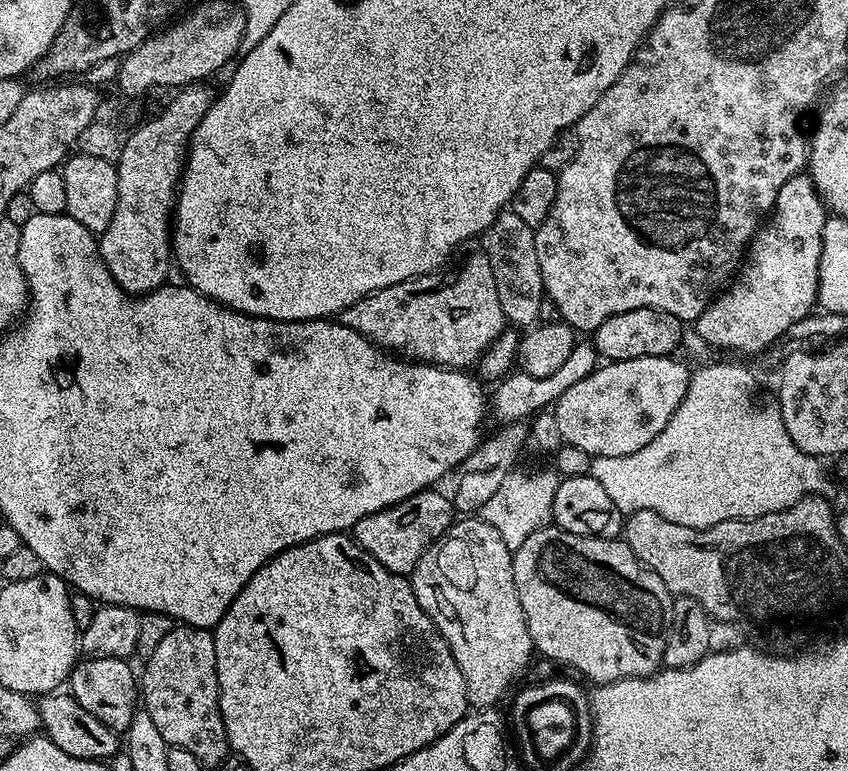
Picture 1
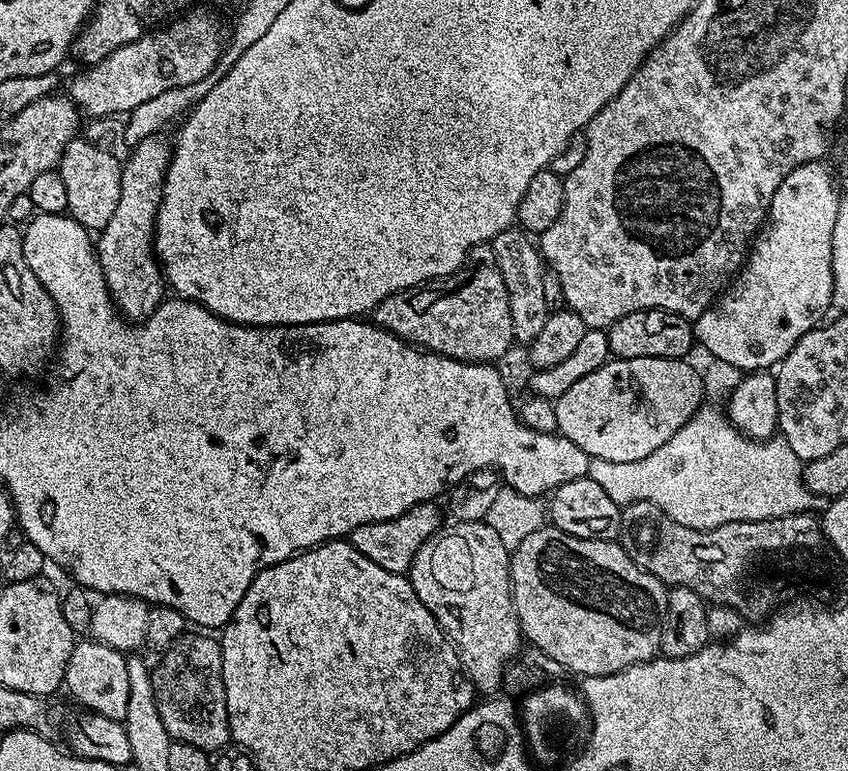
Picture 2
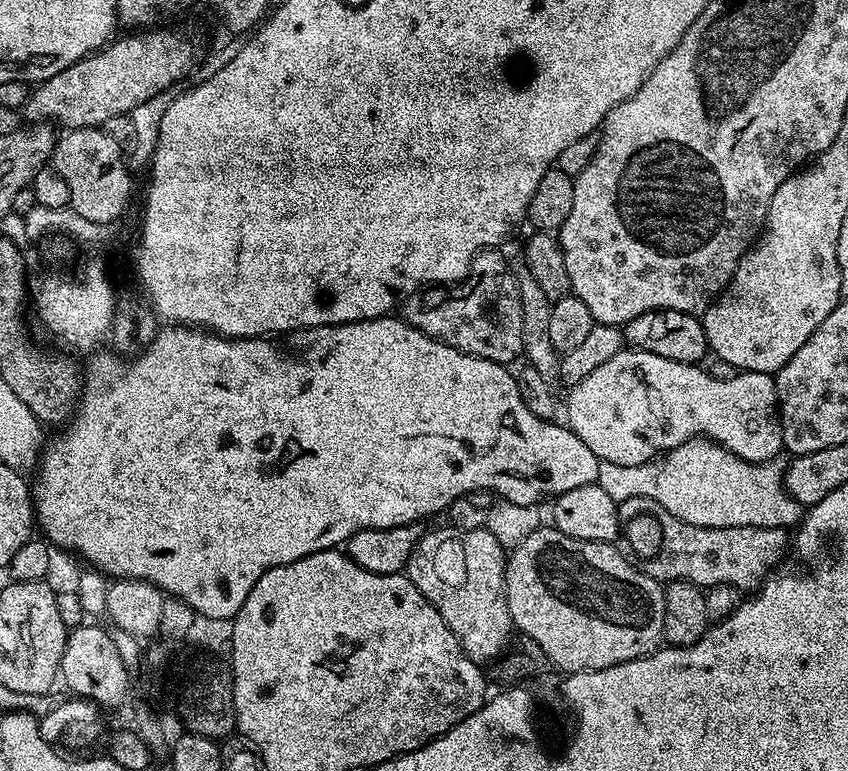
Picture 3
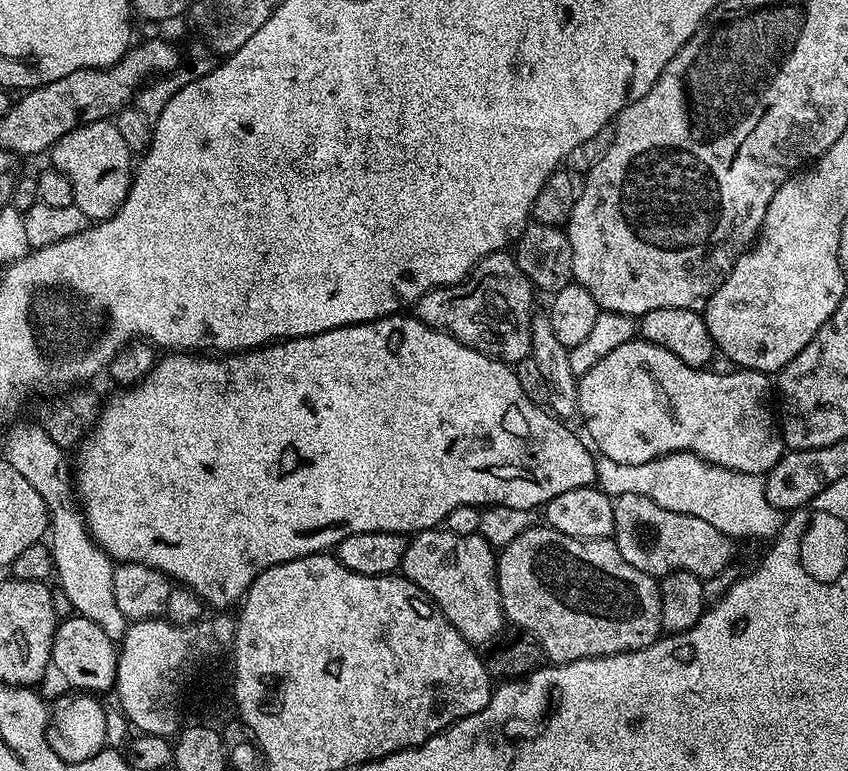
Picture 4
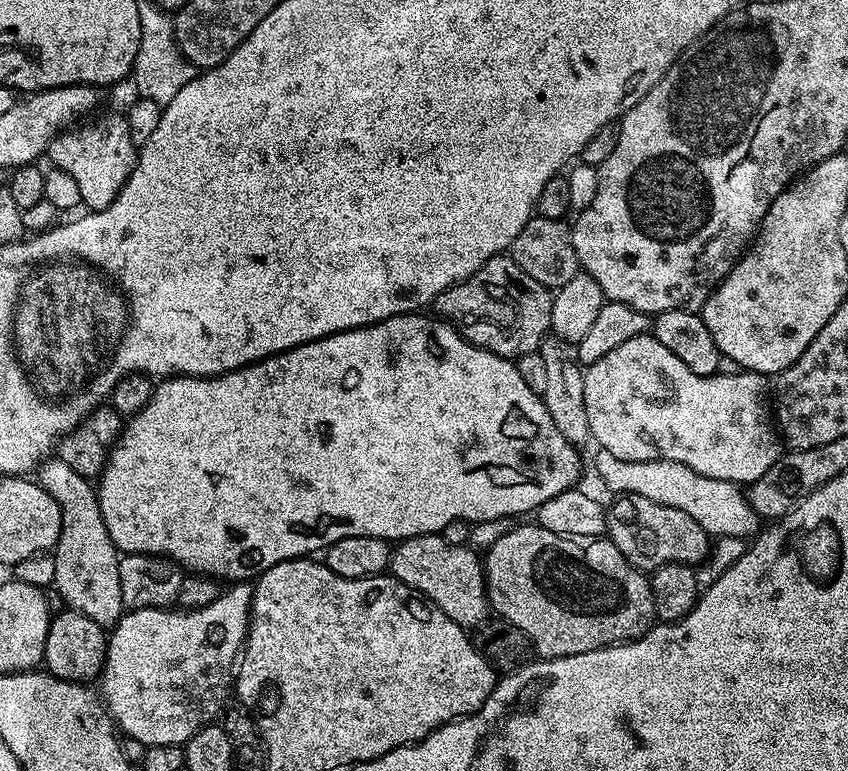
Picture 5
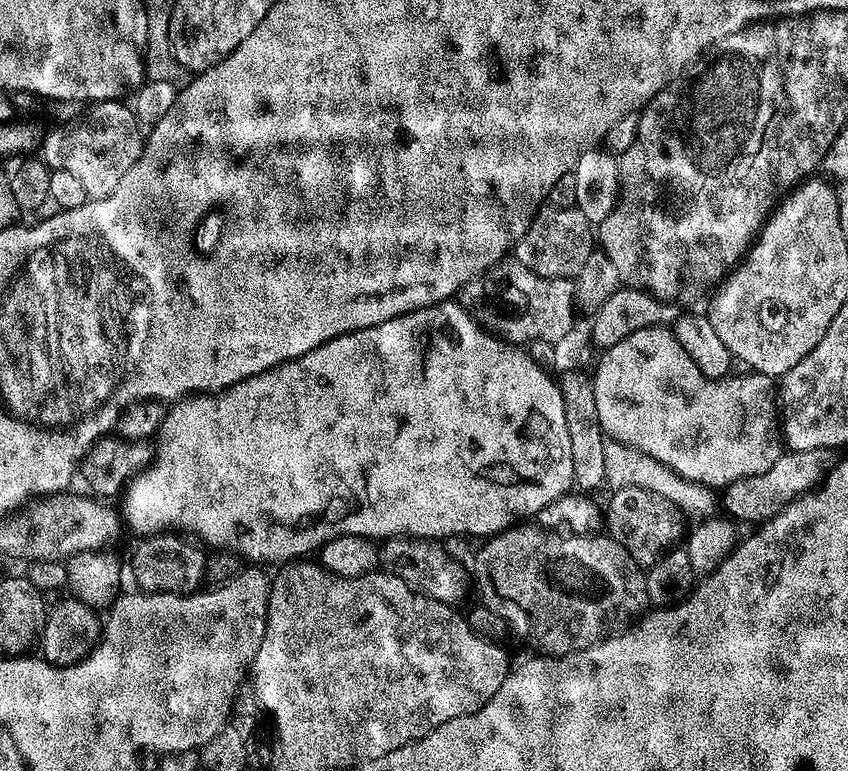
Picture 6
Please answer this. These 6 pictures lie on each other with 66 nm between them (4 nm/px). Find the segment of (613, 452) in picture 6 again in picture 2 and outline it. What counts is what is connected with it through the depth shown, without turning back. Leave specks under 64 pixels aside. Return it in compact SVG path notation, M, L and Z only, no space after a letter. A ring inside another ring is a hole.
M708 406L701 407L699 412L688 419L686 426L682 426L682 430L678 430L670 442L658 446L654 454L638 458L638 462L589 459L587 476L598 482L598 486L602 486L602 490L606 490L606 495L614 498L616 504L623 506L634 502L654 502L654 506L658 506L658 510L665 512L671 520L694 530L710 530L730 522L786 518L790 514L812 512L816 507L821 507L821 497L815 496L804 485L804 464L784 439L757 442L733 428L721 413L720 416Z

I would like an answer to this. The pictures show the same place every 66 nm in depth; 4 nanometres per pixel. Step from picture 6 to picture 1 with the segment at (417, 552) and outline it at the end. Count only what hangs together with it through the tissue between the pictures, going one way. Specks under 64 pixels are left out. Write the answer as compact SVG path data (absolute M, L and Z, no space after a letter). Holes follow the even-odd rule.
M460 518L453 522L449 528L421 554L418 566L410 574L410 583L414 594L418 598L418 606L422 606L424 613L432 619L434 626L440 631L442 638L450 646L450 650L454 654L454 662L458 662L458 670L462 670L462 678L466 678L466 698L468 699L468 703L476 710L488 710L496 706L496 703L503 698L504 691L515 682L516 675L518 675L520 671L521 675L534 660L534 649L532 647L532 639L530 638L530 630L526 626L526 614L522 614L522 602L518 602L518 590L514 586L512 554L513 552L506 546L506 542L502 542L498 530L494 530L494 526L490 526L485 520L479 518Z

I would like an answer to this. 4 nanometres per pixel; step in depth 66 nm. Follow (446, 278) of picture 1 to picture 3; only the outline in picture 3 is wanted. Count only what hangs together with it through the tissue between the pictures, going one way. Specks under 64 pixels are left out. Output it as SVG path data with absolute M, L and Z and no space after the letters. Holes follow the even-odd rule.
M500 250L479 252L472 260L472 271L463 280L447 286L425 286L403 301L402 319L413 324L430 338L454 346L471 356L486 358L495 364L511 365L511 360L520 360L524 351L522 342L522 302L517 277L512 277L508 264Z

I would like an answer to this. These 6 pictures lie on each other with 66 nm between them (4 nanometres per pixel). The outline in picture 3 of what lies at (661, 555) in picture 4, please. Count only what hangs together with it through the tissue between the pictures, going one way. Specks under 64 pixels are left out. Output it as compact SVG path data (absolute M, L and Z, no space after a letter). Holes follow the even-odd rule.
M626 498L619 501L620 535L624 540L622 551L628 561L638 570L642 570L650 578L661 582L669 580L685 580L691 584L699 584L707 590L719 584L730 584L744 594L752 594L768 579L770 573L785 559L790 548L790 536L782 528L707 528L694 526L690 522L682 522L666 510L666 506L658 506L650 498Z

